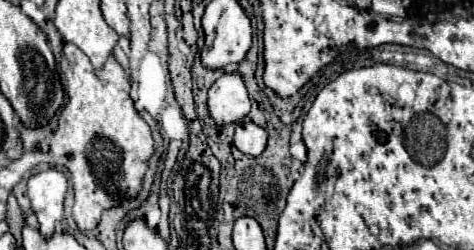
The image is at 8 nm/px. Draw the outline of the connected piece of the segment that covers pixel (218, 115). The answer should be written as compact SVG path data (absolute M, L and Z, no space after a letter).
M227 69L209 89L209 111L217 125L237 123L251 109L243 77L235 69Z

